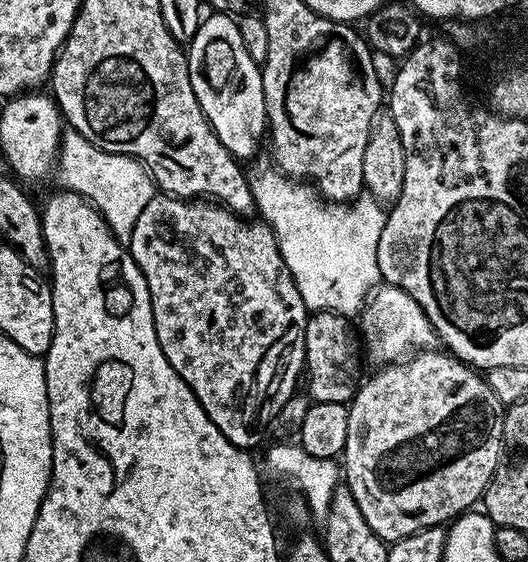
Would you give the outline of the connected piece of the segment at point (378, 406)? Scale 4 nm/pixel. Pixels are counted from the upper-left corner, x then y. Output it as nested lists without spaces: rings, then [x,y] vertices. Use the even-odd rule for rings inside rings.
[[[421,350],[407,358],[376,370],[372,377],[365,379],[356,389],[356,395],[348,404],[350,414],[350,431],[346,433],[346,446],[342,453],[342,476],[346,481],[350,494],[354,494],[354,502],[362,509],[366,522],[370,522],[370,530],[378,534],[385,542],[395,542],[410,534],[420,532],[423,528],[435,528],[447,525],[462,512],[467,512],[472,504],[483,497],[492,480],[494,470],[504,451],[504,410],[506,405],[494,394],[487,379],[477,369],[444,350]]]

